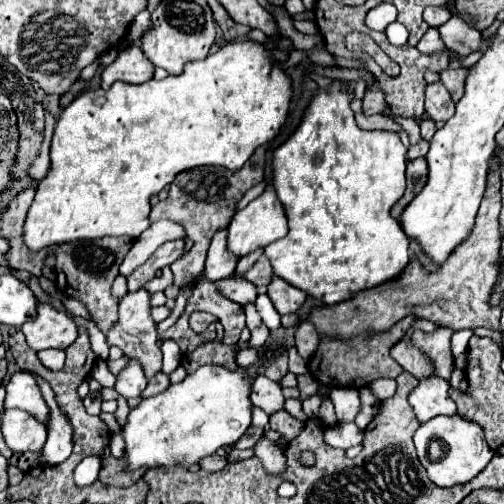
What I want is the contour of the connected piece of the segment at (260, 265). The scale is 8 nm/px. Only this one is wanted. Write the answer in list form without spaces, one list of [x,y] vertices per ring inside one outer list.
[[[261,256],[261,258],[255,262],[255,266],[253,266],[243,278],[249,280],[249,282],[253,282],[253,284],[257,284],[257,286],[269,284],[271,278],[273,278],[273,270],[271,270],[271,264],[269,264],[267,256]]]

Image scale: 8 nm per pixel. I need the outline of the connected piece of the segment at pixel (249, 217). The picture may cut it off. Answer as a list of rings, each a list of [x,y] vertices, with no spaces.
[[[269,184],[265,188],[265,192],[261,196],[257,196],[255,200],[251,200],[241,212],[237,212],[229,224],[229,250],[235,256],[245,256],[257,248],[265,248],[271,242],[283,238],[287,234],[287,218],[285,218],[285,210],[279,202],[279,198],[275,196],[275,188]]]

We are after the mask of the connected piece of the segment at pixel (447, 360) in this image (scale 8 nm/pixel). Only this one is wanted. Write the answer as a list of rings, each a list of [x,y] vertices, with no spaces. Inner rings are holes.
[[[437,326],[431,334],[413,332],[413,342],[421,342],[421,350],[433,360],[437,376],[451,380],[453,374],[453,352],[451,352],[451,336],[453,330]]]

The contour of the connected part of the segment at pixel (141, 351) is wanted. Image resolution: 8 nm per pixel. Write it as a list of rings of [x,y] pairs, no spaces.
[[[145,290],[129,292],[129,294],[123,296],[123,300],[119,304],[119,318],[117,318],[115,326],[107,332],[107,344],[109,346],[119,346],[129,358],[137,358],[145,368],[145,376],[151,380],[151,376],[161,372],[161,348],[157,344],[155,322],[151,320],[149,298],[151,296]]]

